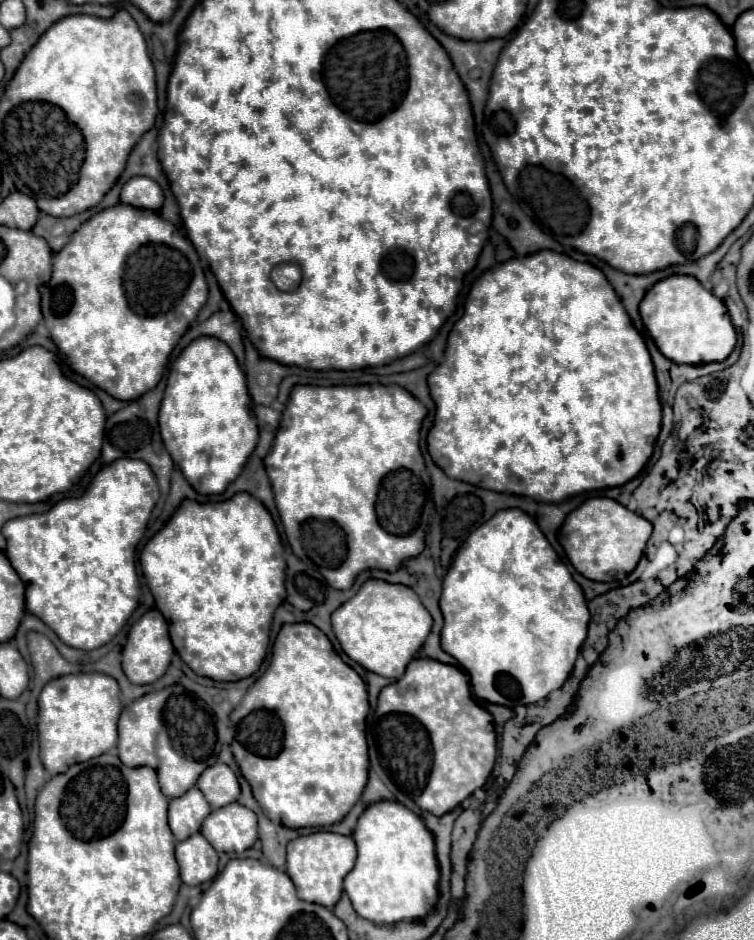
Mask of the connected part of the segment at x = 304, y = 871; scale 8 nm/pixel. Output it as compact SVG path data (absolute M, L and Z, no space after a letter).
M314 832L288 842L286 872L298 890L298 898L326 908L334 908L334 904L342 896L342 880L354 868L354 860L356 844L352 836L342 836L334 832Z

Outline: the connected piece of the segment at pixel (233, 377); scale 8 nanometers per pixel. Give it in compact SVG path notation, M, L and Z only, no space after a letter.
M202 336L190 342L174 360L160 406L160 434L174 464L180 468L190 486L200 494L222 494L230 482L240 474L248 456L258 442L258 424L254 418L254 404L246 388L246 376L232 354L232 350L218 338Z

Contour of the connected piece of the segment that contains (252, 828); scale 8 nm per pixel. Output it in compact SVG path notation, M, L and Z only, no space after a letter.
M232 802L232 806L212 810L200 832L212 842L216 852L242 854L256 842L258 822L252 810Z

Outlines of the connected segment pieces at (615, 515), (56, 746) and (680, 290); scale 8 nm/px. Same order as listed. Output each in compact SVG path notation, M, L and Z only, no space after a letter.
M590 498L568 514L566 522L560 528L560 544L564 546L572 566L582 576L596 582L614 582L624 580L636 568L650 534L652 524L646 518L630 512L616 500Z
M100 672L70 674L48 682L38 698L38 742L44 768L56 776L76 762L106 754L118 740L118 716L122 710L118 682Z
M670 276L656 282L640 304L642 322L658 350L676 364L724 362L736 346L736 328L720 298L708 292L694 276Z

